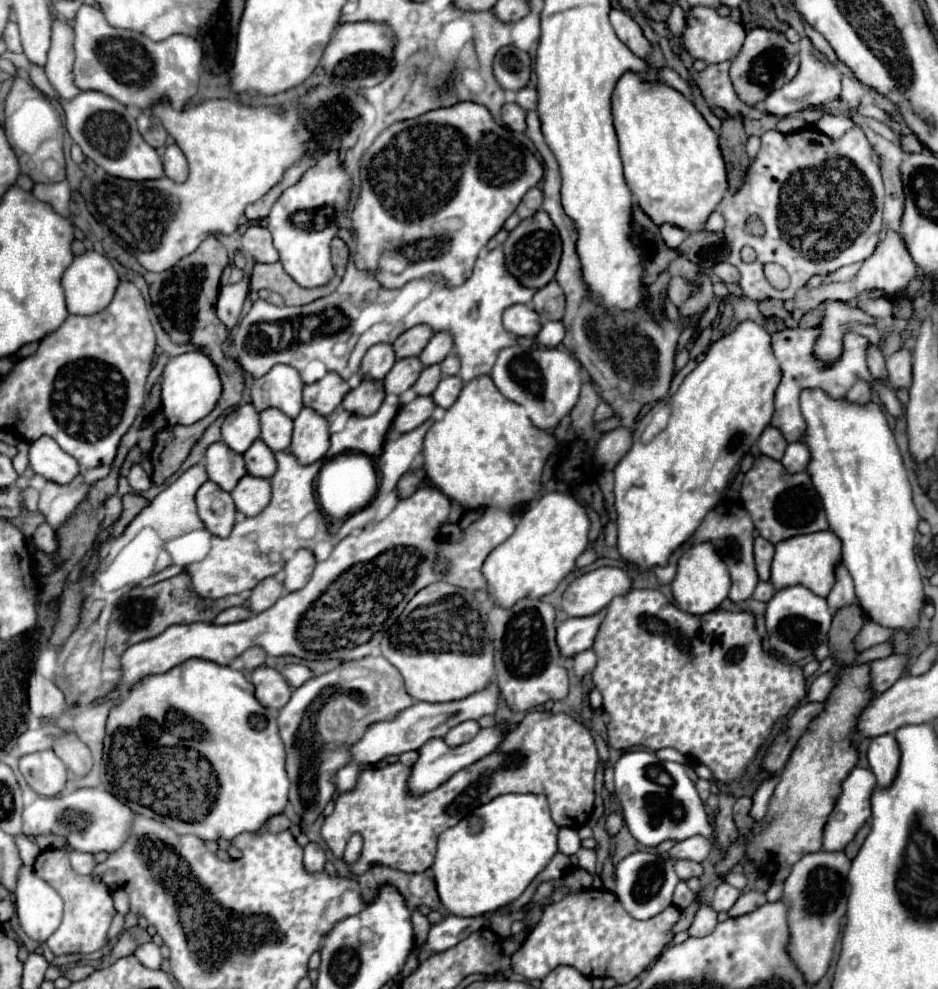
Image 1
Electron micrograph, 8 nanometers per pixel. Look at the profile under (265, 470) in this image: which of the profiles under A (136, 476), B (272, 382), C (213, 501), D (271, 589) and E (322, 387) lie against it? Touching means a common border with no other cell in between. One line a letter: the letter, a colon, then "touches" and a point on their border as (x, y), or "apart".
A: apart
B: apart
C: apart
D: apart
E: apart

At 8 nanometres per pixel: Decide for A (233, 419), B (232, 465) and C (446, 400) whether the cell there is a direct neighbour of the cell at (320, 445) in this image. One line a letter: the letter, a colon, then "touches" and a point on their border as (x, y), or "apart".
A: apart
B: apart
C: apart

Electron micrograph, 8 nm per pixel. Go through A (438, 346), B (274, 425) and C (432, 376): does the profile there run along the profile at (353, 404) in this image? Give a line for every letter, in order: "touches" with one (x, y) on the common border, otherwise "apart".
A: apart
B: apart
C: apart

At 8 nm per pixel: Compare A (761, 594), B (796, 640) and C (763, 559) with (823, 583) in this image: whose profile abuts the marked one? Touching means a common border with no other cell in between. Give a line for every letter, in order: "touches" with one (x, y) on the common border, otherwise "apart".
A: touches (772, 585)
B: touches (805, 586)
C: touches (772, 562)

